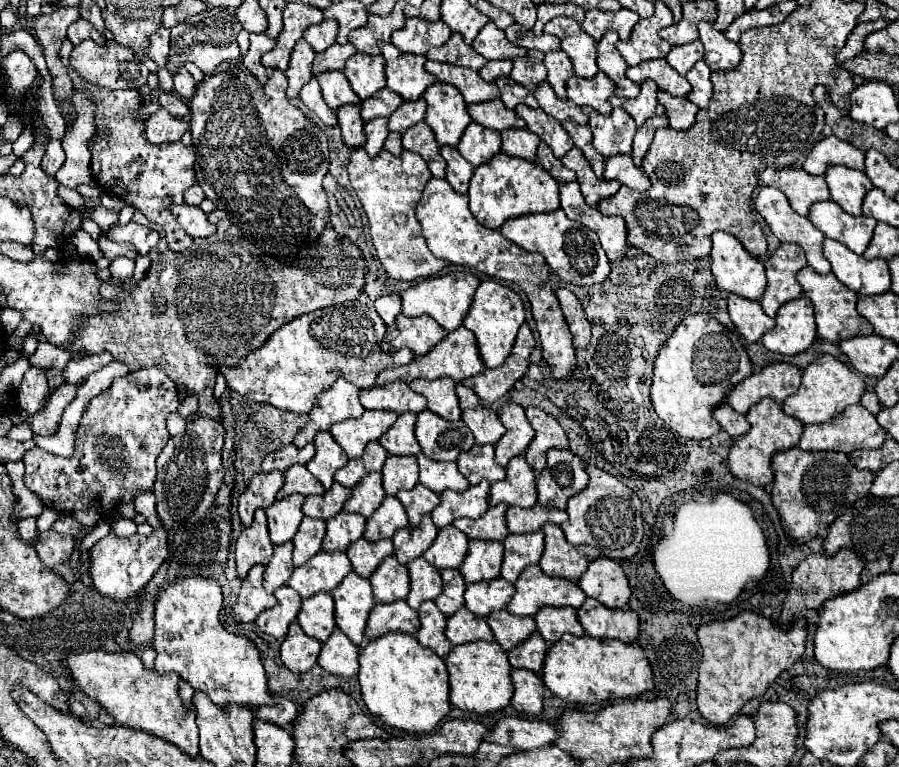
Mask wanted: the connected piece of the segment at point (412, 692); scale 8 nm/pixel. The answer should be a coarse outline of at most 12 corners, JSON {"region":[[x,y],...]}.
{"region":[[413,635],[359,651],[369,713],[429,733],[449,713],[443,659]]}

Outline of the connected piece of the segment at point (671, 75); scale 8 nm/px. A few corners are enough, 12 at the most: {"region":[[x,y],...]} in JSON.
{"region":[[665,59],[629,67],[635,83],[653,79],[661,91],[685,97],[689,81]]}

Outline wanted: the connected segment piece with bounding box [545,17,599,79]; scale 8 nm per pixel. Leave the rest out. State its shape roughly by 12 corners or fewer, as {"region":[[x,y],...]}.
{"region":[[555,17],[545,33],[561,39],[575,75],[591,79],[599,73],[595,39],[577,21]]}

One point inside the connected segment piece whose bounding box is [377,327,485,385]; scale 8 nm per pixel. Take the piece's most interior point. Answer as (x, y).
(455, 356)

